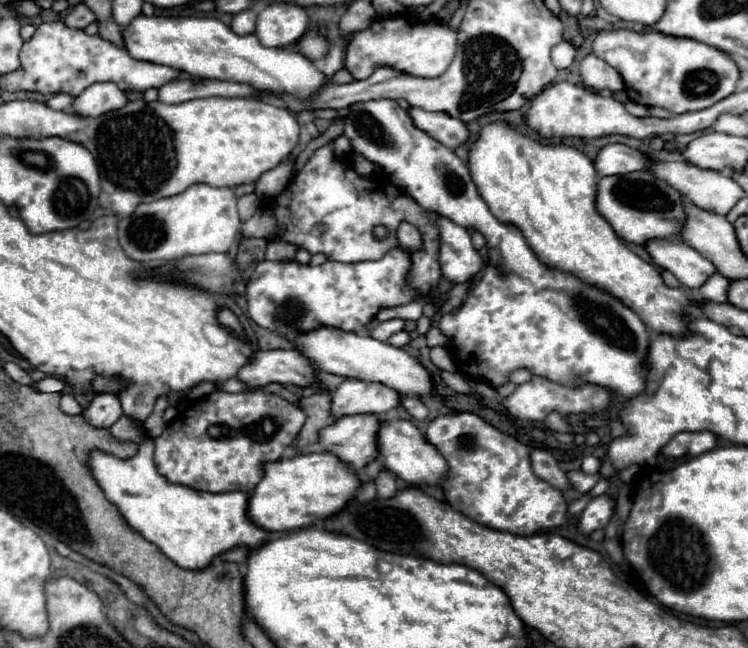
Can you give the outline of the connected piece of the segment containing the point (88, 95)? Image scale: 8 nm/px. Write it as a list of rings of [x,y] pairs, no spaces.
[[[95,83],[81,95],[73,97],[71,113],[79,117],[99,117],[103,113],[109,113],[111,109],[121,109],[125,103],[127,95],[115,83]]]

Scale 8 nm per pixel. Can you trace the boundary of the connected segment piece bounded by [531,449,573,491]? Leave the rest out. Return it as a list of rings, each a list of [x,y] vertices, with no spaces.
[[[533,449],[531,451],[531,465],[535,475],[539,475],[543,481],[553,485],[559,491],[571,489],[571,481],[567,479],[567,473],[559,467],[555,457],[547,449]]]

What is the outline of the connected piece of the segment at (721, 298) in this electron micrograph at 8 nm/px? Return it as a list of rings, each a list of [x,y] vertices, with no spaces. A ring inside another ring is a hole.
[[[717,273],[697,291],[697,297],[703,297],[705,301],[715,301],[715,303],[727,303],[727,285],[731,285],[731,281]]]

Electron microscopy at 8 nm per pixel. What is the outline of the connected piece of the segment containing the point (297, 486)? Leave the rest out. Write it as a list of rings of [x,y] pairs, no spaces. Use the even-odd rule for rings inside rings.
[[[305,453],[287,461],[275,461],[265,465],[265,477],[259,481],[249,499],[249,517],[253,523],[267,531],[285,533],[303,529],[303,525],[315,525],[317,521],[329,519],[351,497],[357,495],[361,479],[355,471],[347,469],[347,463],[339,461],[333,453]]]

